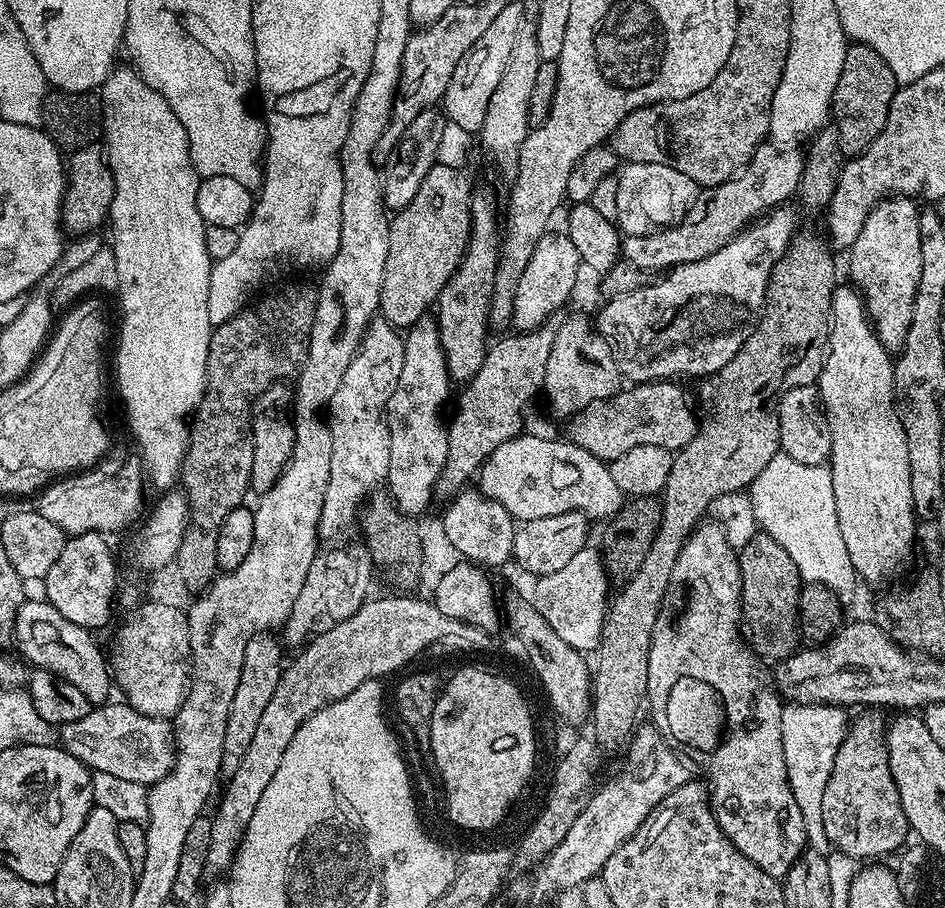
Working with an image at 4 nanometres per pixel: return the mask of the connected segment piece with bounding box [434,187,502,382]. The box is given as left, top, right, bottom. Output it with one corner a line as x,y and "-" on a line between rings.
477,187
473,191
470,218
470,238
464,256
454,270
450,282
446,282
446,286
440,291
440,298
434,305
434,319
440,331
448,375
453,381
460,382
474,378
483,364
485,352
490,347
488,311
502,243
502,224
501,221
500,224
496,221
496,200
486,189

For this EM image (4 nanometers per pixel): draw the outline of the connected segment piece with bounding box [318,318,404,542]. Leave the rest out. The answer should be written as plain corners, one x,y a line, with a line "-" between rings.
383,318
373,319
367,330
364,331
362,342
358,346
350,366
346,366
346,374
342,374
342,382
338,386
337,392
334,393
334,398
330,398
326,409
328,429
334,447
330,453
330,482
326,482
326,498
322,502
322,518
318,522
321,541
335,541
332,540
335,536
342,535
352,523
355,525
362,505
388,479
390,434
388,433
386,413
390,394
394,394
394,390
400,385
403,365
404,336
393,328
387,320

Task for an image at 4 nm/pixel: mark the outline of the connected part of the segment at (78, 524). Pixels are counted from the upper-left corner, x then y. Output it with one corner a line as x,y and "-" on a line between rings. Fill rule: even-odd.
133,458
125,462
121,468
113,472
102,473
92,470
87,474
72,474
60,478
57,484
52,484
44,493
41,491
38,511
42,518
54,522
68,536
78,536
87,532
109,534
124,528
140,512
144,504
144,488
146,476
142,471
139,459
-
89,475
89,476
88,476

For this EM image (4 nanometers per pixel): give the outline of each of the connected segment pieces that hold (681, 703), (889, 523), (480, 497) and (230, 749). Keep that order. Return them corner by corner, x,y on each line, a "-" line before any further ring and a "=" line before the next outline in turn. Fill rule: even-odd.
697,524
674,562
658,618
652,627
646,704
652,707
651,723
673,745
689,744
692,748
700,748
704,744
704,735
708,732
708,708
721,708
720,716
724,721
720,728
724,737
713,746
708,756
706,787
712,811
722,834
730,838
736,849
746,854
758,870
766,870
766,874
775,880
783,881
790,866
794,866
806,850
808,836
802,811
791,792
786,758
783,757
782,714
785,705
775,683
764,677
765,665
761,657
752,651
742,635
741,594
742,574
737,549
727,541
720,524
=
837,287
832,295
832,322
828,329
828,353
822,366
822,374
818,381
820,389
820,403
824,406
824,413
830,426
832,435
832,455
830,467
834,484
834,503
837,506
839,529
842,530
842,542
846,544
847,553
854,564
854,570
861,581
869,580
872,584
880,584
891,576
900,572
900,564
904,564
912,556
912,547
916,544
916,524
918,517
912,508
912,495
910,494
910,450
906,450
906,434
902,430
900,416
896,412
896,398
892,391
893,357
888,349
882,346
882,342
876,337
876,331
872,329
872,321
868,319
868,310
864,306
864,298
855,287
=
461,490
447,501
448,509
444,512
444,536
456,552
461,552
465,561
489,569
496,568
513,559
517,521
498,502
487,499
479,490
=
271,631
259,632
250,642
246,642
246,654
242,658
242,674
238,674
238,690
234,690
234,702
230,702
230,718
226,718
226,742
222,742
221,773
232,776
238,770
238,762
246,755
250,741
254,739
254,730
266,711
266,702
274,695
282,671
280,664
280,644

